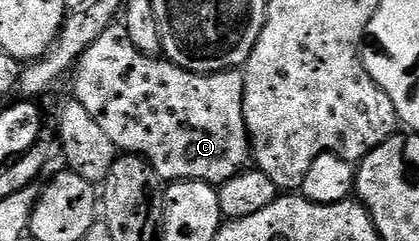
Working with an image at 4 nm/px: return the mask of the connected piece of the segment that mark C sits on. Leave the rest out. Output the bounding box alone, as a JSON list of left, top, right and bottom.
[72,22,251,186]

